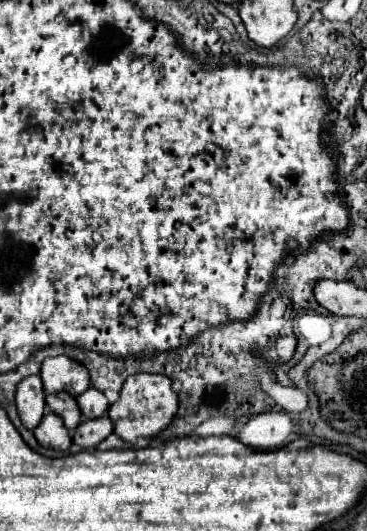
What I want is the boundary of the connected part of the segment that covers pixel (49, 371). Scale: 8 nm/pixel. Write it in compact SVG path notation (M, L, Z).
M67 356L45 358L39 376L43 380L45 394L57 394L65 390L71 396L79 396L89 388L87 368Z

